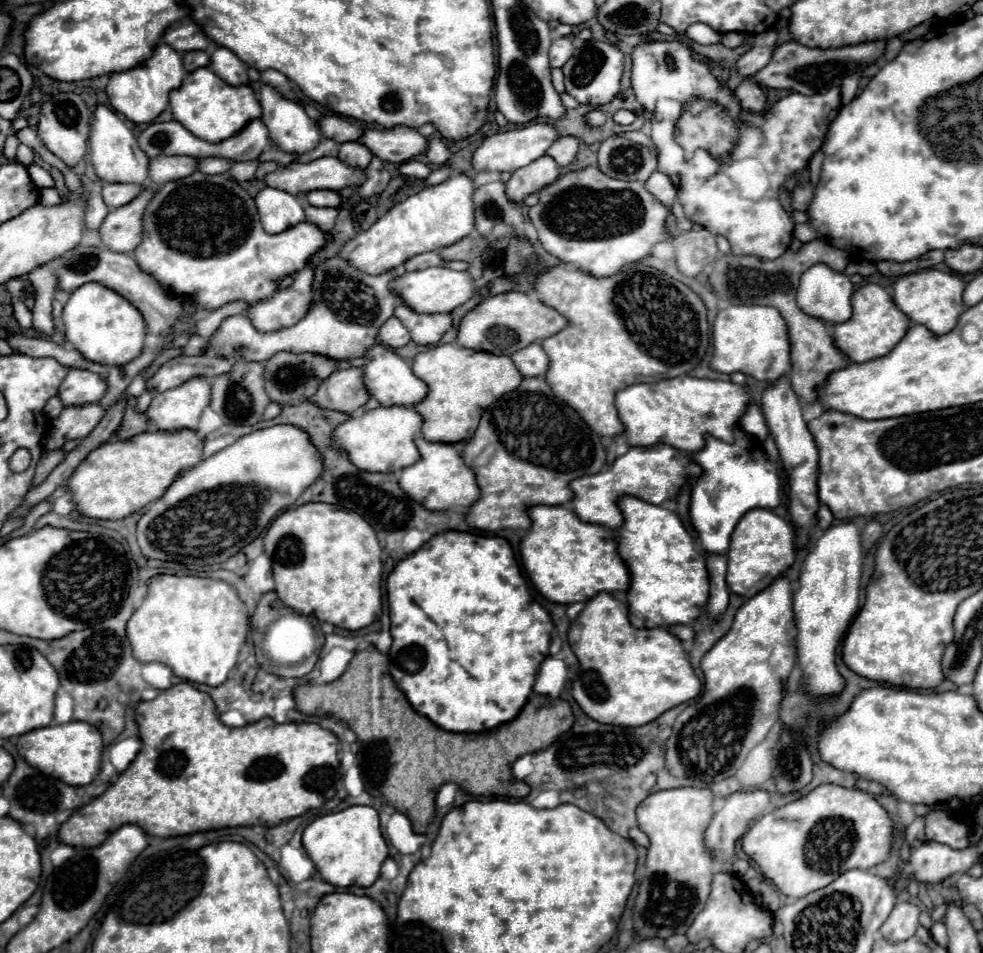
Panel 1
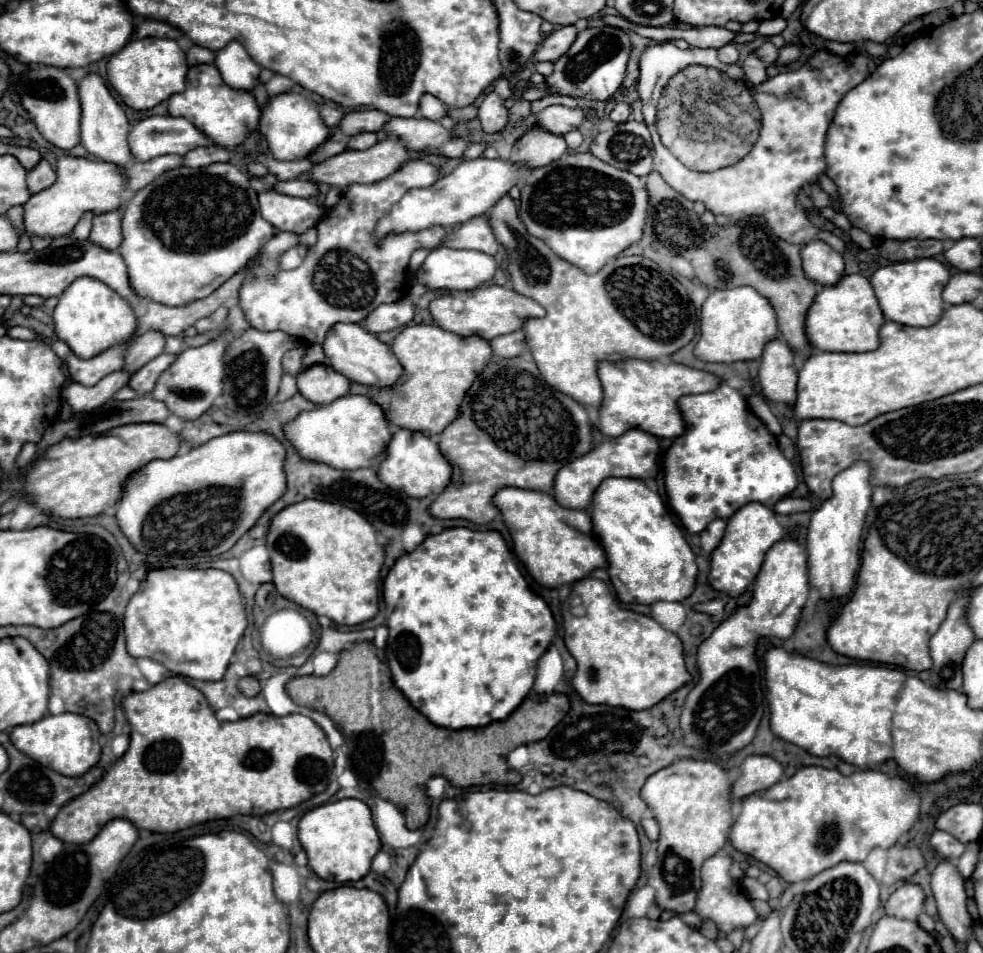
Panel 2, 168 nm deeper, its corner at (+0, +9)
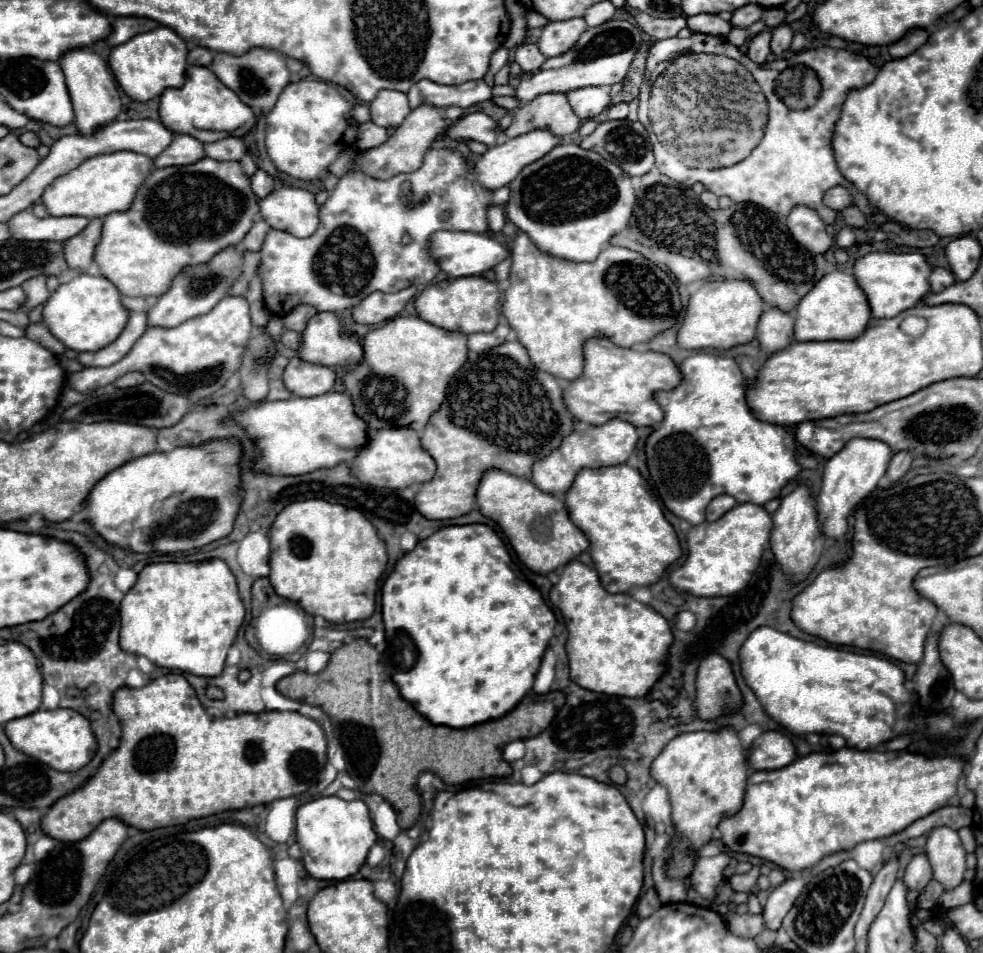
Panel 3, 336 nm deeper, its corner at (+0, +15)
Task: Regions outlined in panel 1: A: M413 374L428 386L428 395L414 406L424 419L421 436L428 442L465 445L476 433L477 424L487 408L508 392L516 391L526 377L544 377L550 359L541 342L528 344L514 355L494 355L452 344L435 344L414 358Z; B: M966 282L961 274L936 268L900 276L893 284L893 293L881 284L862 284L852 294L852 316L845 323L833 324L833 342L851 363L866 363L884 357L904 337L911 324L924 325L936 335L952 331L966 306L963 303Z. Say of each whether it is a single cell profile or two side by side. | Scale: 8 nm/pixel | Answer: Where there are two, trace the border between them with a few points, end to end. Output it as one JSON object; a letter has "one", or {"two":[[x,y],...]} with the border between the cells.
{"A":{"two":[[511,356],[510,358],[516,368],[525,377]]},"B":{"two":[[892,294],[893,302],[912,322]]}}

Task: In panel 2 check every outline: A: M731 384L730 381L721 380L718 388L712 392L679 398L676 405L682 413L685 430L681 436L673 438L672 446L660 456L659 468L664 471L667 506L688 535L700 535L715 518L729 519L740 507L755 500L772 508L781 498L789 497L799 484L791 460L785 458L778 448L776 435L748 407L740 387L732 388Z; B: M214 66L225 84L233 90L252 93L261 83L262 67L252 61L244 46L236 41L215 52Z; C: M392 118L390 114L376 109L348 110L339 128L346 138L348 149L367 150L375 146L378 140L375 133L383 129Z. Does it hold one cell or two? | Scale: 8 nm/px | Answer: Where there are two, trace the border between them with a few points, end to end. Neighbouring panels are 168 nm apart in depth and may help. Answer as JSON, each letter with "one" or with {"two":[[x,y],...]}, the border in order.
{"A":"one","B":"one","C":{"two":[[374,133],[372,131],[362,131],[346,138]]}}

